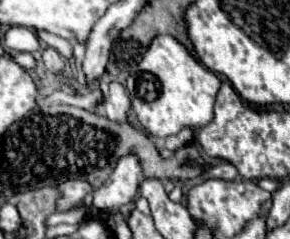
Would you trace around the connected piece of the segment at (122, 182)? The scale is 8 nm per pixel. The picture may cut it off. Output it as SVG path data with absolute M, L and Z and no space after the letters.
M135 153L123 155L109 179L95 191L93 205L107 211L127 207L137 197L137 189L143 179L145 175L139 157Z

